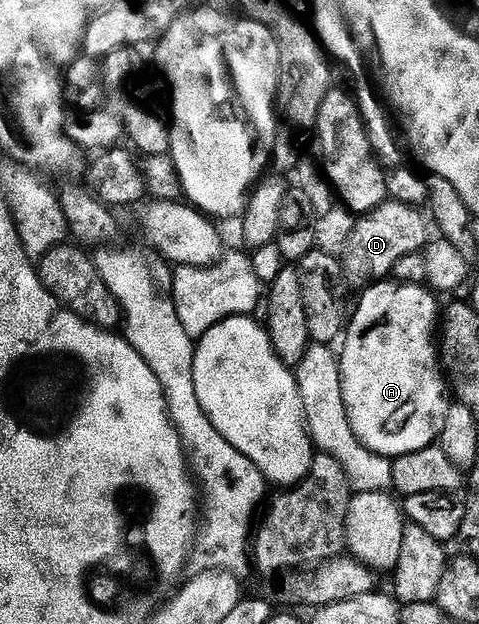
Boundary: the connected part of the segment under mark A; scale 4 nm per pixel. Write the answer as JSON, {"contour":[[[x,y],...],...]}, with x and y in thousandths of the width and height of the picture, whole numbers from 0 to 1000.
{"contour":[[[814,446],[770,457],[758,468],[764,470],[749,478],[747,495],[741,500],[737,495],[735,505],[727,513],[727,524],[718,534],[718,543],[710,551],[714,635],[718,651],[724,654],[727,676],[733,678],[733,694],[749,704],[749,708],[768,723],[812,734],[860,728],[868,721],[896,718],[921,700],[923,691],[927,689],[927,670],[935,670],[935,657],[944,646],[942,636],[935,633],[935,611],[919,582],[919,558],[910,550],[910,527],[919,519],[916,476],[889,458],[877,455],[833,455]]]}

